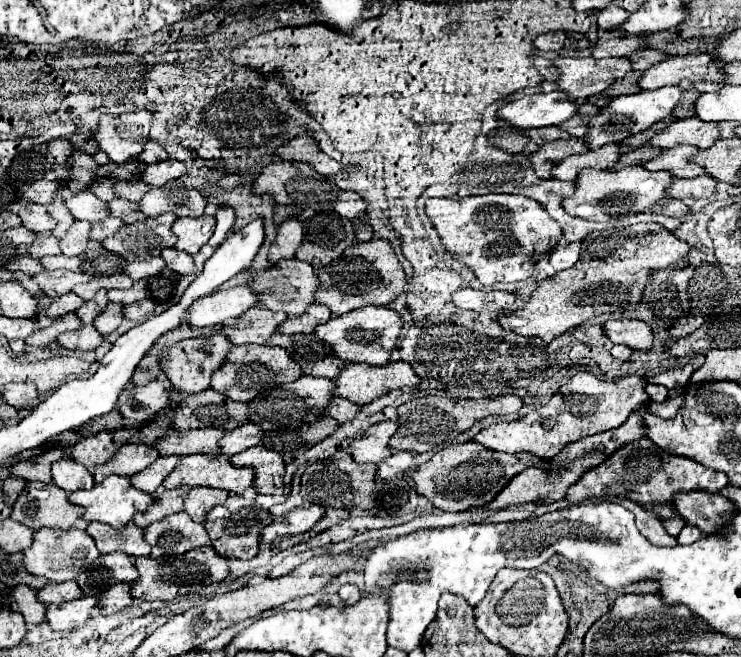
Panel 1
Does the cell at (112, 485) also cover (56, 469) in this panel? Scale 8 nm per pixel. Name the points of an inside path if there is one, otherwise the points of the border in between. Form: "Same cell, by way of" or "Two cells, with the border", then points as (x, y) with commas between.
Two cells, with the border (66, 493), (75, 492), (75, 490), (90, 490), (91, 488), (93, 488), (94, 483)

